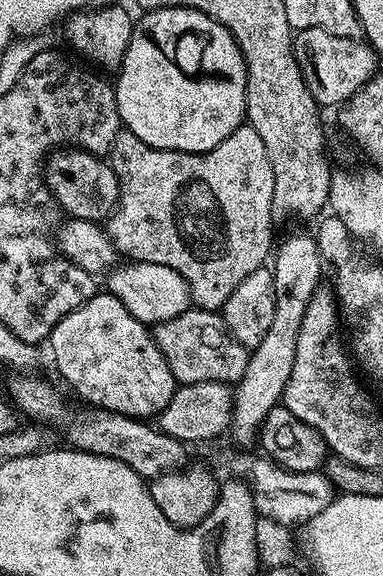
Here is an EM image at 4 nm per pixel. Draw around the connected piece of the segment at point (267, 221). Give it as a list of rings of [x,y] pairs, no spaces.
[[[247,124],[239,126],[230,136],[226,136],[226,140],[222,140],[222,144],[201,154],[150,148],[150,144],[142,144],[142,140],[138,140],[138,136],[134,136],[126,129],[121,129],[120,135],[114,140],[110,151],[110,165],[118,176],[120,203],[116,205],[116,211],[112,213],[112,217],[107,219],[108,237],[111,238],[117,251],[125,259],[149,262],[150,264],[166,264],[166,268],[174,268],[174,272],[178,272],[178,276],[182,276],[182,280],[186,280],[193,303],[199,309],[219,311],[226,304],[226,300],[230,300],[230,292],[234,292],[234,288],[238,288],[238,284],[242,284],[242,280],[246,280],[246,276],[250,276],[250,272],[254,272],[254,268],[265,265],[269,261],[274,250],[274,238],[272,242],[274,168],[270,164],[270,156],[266,156],[266,144],[262,144],[262,136],[258,136],[258,132],[254,132],[252,126]]]

